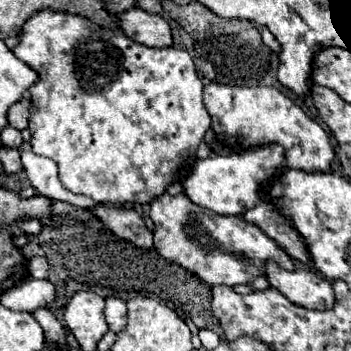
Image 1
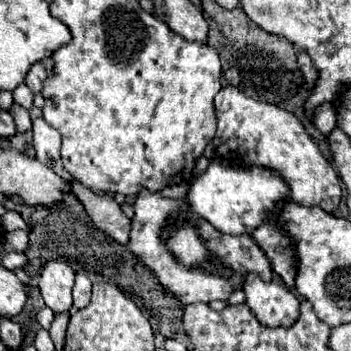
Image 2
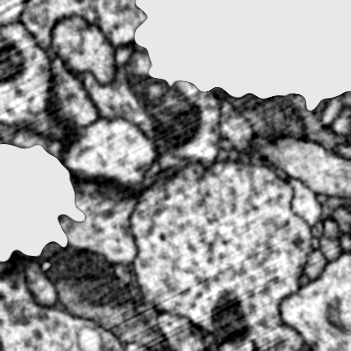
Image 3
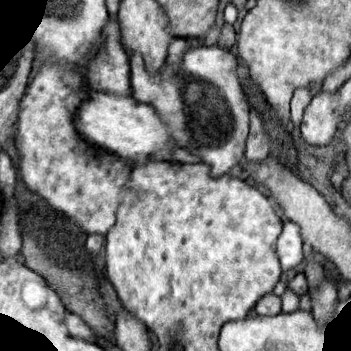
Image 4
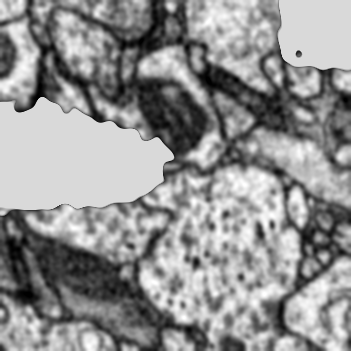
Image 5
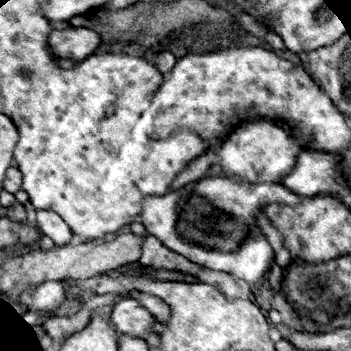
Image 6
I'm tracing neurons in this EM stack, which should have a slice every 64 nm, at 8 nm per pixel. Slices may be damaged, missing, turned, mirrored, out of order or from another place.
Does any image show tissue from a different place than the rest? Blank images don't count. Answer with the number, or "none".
none

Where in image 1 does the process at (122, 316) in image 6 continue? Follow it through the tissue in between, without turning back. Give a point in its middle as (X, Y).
(85, 320)

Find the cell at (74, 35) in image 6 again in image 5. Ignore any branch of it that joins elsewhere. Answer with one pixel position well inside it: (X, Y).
(178, 343)

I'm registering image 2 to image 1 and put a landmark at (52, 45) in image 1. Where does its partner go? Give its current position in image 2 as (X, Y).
(87, 10)

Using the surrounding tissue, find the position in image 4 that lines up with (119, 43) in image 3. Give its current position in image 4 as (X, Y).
(174, 34)

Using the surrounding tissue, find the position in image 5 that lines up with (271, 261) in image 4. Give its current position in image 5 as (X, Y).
(289, 229)

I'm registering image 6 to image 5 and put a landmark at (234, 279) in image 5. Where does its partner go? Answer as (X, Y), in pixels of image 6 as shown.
(65, 129)

